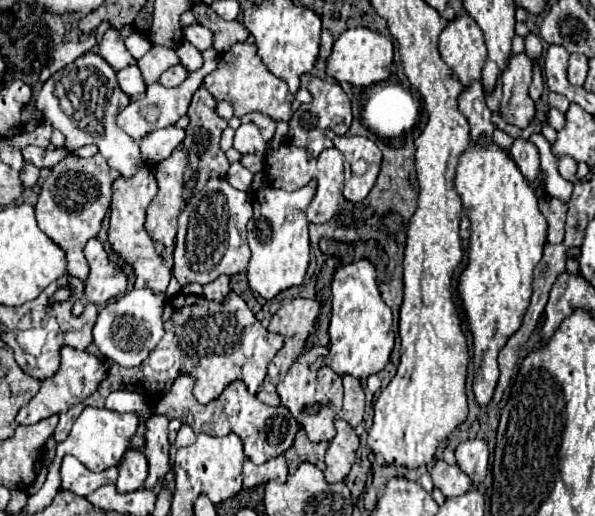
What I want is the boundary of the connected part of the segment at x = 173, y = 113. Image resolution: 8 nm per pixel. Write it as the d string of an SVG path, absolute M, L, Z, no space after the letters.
M207 49L207 51L203 53L203 59L205 59L203 67L197 69L195 73L191 73L179 87L165 89L163 85L153 83L139 99L131 101L131 103L119 113L119 127L121 127L127 135L131 135L135 141L139 141L145 133L151 133L151 131L161 129L161 127L175 125L175 121L187 113L187 107L189 107L189 103L191 103L191 97L193 97L193 93L199 89L203 77L205 77L207 73L211 73L211 71L217 67L219 55L217 55L215 49Z

